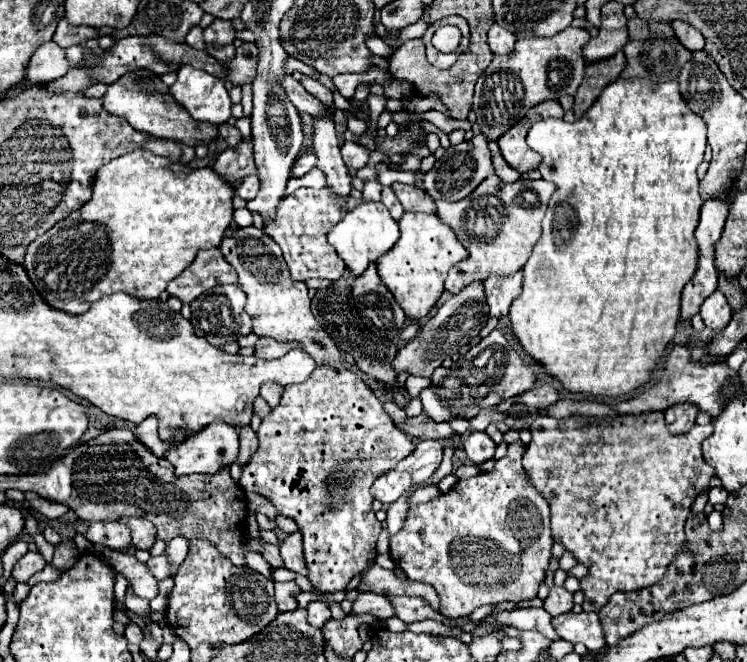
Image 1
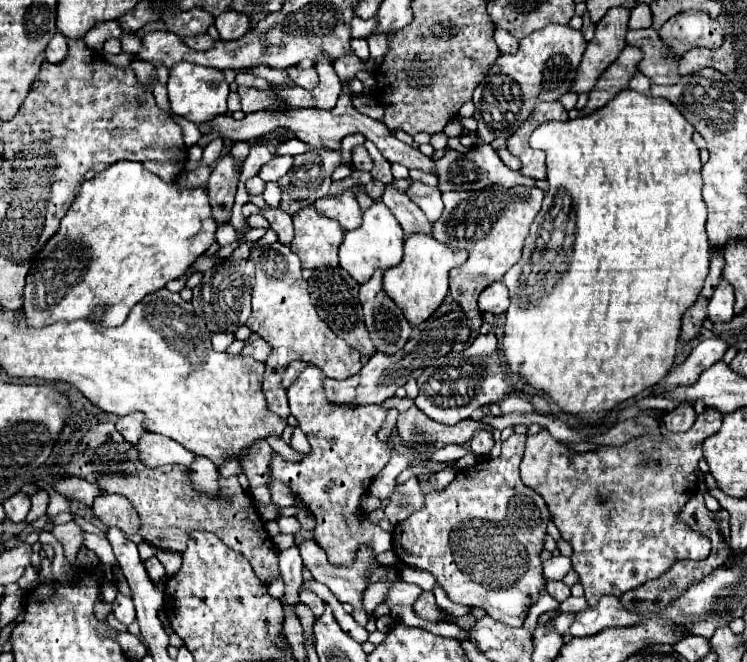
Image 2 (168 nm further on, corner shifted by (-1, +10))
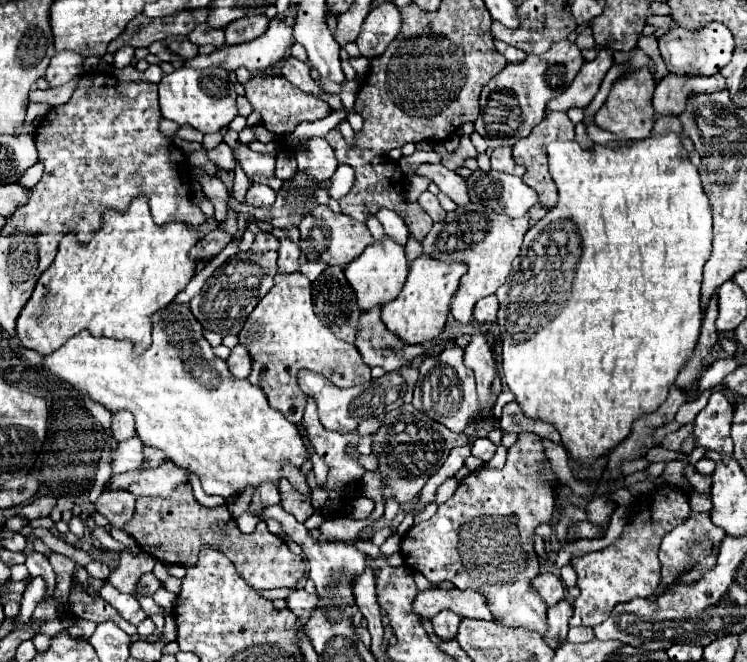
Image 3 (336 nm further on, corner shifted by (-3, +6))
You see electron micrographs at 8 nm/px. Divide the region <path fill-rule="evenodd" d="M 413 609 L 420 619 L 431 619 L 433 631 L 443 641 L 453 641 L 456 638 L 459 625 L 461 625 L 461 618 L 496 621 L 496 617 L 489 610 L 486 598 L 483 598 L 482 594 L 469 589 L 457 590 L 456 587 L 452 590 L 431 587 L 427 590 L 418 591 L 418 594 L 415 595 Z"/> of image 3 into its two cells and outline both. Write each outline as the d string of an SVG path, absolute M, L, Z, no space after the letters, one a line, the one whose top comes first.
M431 587L418 591L413 604L415 614L420 619L432 619L434 615L450 610L461 618L475 620L496 621L496 617L489 610L486 598L475 590L445 590Z
M443 610L431 619L434 632L438 638L443 641L453 641L458 633L459 625L461 625L461 617L453 614L450 610Z

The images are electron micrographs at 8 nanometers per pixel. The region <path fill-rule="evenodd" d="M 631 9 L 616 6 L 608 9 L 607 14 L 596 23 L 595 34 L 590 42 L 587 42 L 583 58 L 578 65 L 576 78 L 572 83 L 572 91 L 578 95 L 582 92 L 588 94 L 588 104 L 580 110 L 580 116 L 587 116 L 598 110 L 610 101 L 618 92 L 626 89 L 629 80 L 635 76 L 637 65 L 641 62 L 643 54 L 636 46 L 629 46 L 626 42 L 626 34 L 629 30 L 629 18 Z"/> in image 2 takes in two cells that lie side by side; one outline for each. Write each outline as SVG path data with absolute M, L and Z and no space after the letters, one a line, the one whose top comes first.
M616 6L608 9L602 20L596 23L594 37L587 42L573 80L573 92L578 95L590 92L604 69L618 58L627 45L625 38L629 30L630 15L631 9Z
M626 45L621 50L618 58L608 68L604 69L604 72L598 77L596 85L587 93L590 100L588 100L588 104L584 106L584 109L579 111L580 116L587 116L594 110L598 110L598 108L608 103L612 97L616 96L618 92L626 89L629 80L635 76L637 65L642 58L641 50L636 46Z

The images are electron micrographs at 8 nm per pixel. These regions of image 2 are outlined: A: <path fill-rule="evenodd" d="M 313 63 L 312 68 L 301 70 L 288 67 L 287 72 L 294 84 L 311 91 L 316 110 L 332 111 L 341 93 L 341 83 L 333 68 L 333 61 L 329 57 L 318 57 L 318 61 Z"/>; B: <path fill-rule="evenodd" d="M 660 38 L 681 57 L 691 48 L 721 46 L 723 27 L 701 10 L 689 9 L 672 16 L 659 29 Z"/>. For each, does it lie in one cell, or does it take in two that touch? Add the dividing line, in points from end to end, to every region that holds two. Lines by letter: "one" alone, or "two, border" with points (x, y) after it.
A: two, border (313, 66), (319, 81), (311, 91)
B: one

